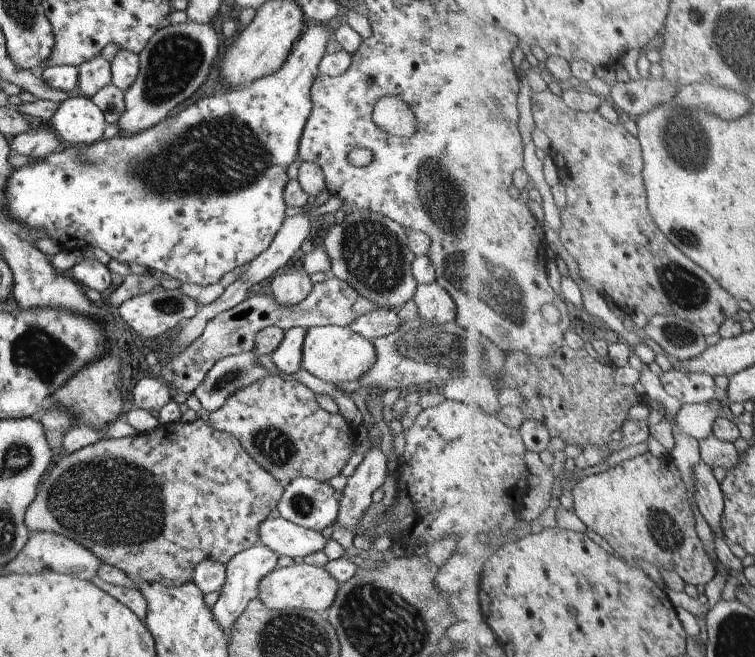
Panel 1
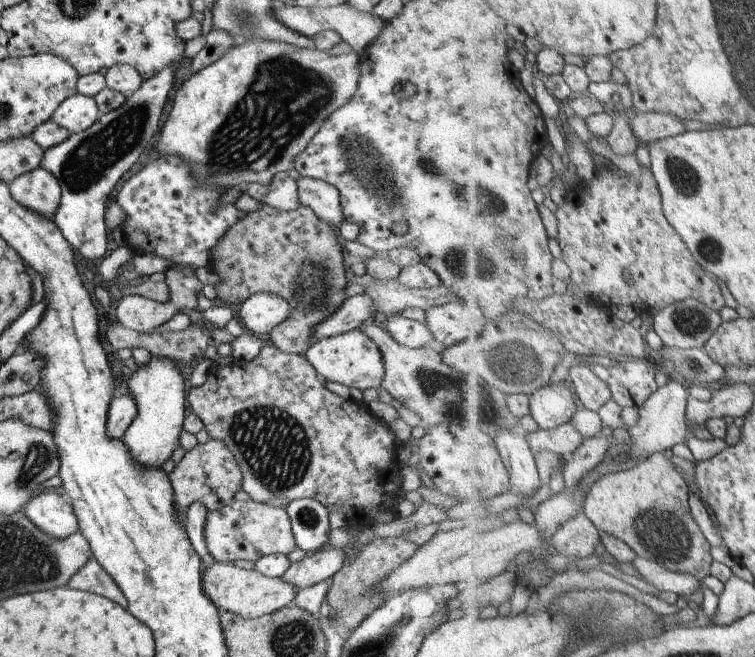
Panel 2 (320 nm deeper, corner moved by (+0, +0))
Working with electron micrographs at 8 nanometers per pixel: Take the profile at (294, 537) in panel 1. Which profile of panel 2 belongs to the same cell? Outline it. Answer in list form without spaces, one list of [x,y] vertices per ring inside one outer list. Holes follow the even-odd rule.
[[[248,499],[231,501],[228,505],[206,513],[202,530],[205,548],[215,563],[237,560],[255,562],[265,555],[289,554],[295,547],[290,529],[290,518],[283,507],[274,507]]]

